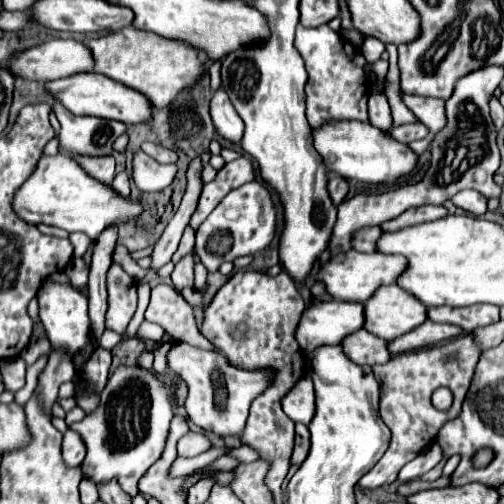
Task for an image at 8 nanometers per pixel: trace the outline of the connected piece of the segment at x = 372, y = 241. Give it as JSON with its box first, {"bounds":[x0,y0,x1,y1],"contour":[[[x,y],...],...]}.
{"bounds":[354,226,382,252],"contour":[[[372,226],[372,228],[364,228],[360,232],[354,234],[354,250],[358,252],[376,252],[376,240],[380,240],[382,236],[382,228],[380,226]]]}

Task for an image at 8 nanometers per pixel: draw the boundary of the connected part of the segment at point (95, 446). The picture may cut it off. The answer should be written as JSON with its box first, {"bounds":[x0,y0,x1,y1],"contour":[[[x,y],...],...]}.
{"bounds":[70,364,172,496],"contour":[[[120,364],[108,378],[108,384],[100,394],[98,408],[84,420],[70,426],[86,444],[86,458],[82,464],[84,478],[94,484],[102,484],[102,480],[118,480],[130,496],[136,496],[140,476],[144,476],[146,470],[160,460],[166,448],[172,418],[172,382],[160,378],[152,368],[146,370],[140,364]]]}

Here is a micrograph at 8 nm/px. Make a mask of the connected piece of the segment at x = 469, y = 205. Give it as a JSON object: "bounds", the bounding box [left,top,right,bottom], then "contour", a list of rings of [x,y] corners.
{"bounds":[452,190,488,216],"contour":[[[462,190],[462,192],[458,192],[452,198],[452,202],[458,208],[462,208],[462,210],[474,214],[474,216],[482,216],[486,212],[486,204],[488,204],[488,200],[482,194],[474,192],[474,190]]]}

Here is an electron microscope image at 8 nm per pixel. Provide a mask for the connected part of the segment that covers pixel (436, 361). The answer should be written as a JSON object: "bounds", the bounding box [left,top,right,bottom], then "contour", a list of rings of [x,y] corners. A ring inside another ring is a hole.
{"bounds":[358,334,480,490],"contour":[[[464,334],[460,338],[448,340],[444,344],[432,346],[432,348],[398,354],[388,364],[372,368],[372,372],[380,384],[380,416],[392,432],[392,442],[390,442],[390,448],[386,450],[386,454],[378,460],[378,464],[360,478],[358,484],[362,488],[374,490],[374,488],[392,484],[398,478],[398,472],[402,470],[402,466],[406,466],[410,460],[414,460],[414,456],[424,452],[428,448],[428,444],[434,444],[438,430],[448,420],[458,416],[478,358],[480,358],[480,350],[474,344],[472,334]],[[440,386],[450,388],[454,394],[454,402],[448,412],[436,410],[430,402],[432,392]]]}

